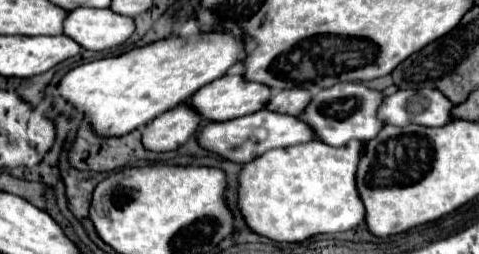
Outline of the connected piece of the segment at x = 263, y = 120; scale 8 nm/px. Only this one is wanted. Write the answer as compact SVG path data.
M259 110L255 114L241 116L237 120L213 122L213 124L203 126L199 136L197 136L197 144L203 150L221 156L223 160L237 162L237 164L247 164L247 162L259 158L261 154L265 154L267 150L285 148L285 146L293 146L293 144L303 144L303 142L309 142L311 138L313 138L313 134L309 134L307 124L303 124L295 116L285 116L285 114L277 114L277 112Z

